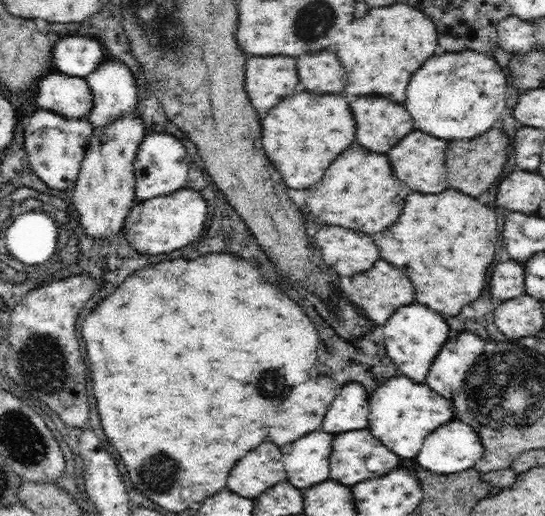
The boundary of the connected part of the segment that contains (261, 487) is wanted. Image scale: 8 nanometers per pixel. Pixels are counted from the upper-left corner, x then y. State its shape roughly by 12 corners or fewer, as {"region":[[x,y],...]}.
{"region":[[262,442],[234,464],[228,488],[246,498],[286,480],[280,448]]}

